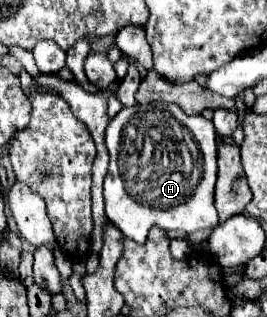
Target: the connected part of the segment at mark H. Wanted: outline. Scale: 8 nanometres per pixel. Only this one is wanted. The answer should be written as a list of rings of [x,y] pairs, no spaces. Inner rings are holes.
[[[135,104],[133,108],[123,108],[109,122],[105,146],[111,158],[105,176],[105,212],[109,222],[113,222],[125,238],[141,244],[153,224],[167,232],[195,232],[217,226],[217,210],[213,206],[217,132],[211,120],[201,114],[189,116],[177,104]],[[149,128],[159,128],[163,140],[155,146],[153,160],[141,166],[141,148],[137,148],[137,140],[143,140]]]

